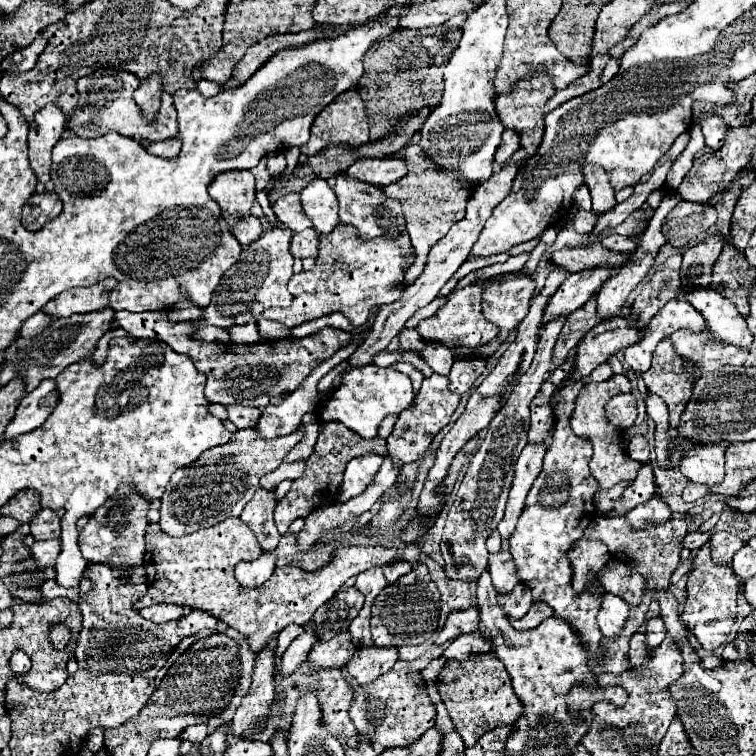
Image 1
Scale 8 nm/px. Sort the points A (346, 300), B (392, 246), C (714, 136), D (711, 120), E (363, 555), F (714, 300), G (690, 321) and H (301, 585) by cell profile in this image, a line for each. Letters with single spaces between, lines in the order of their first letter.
A B
C D
E H
F
G

